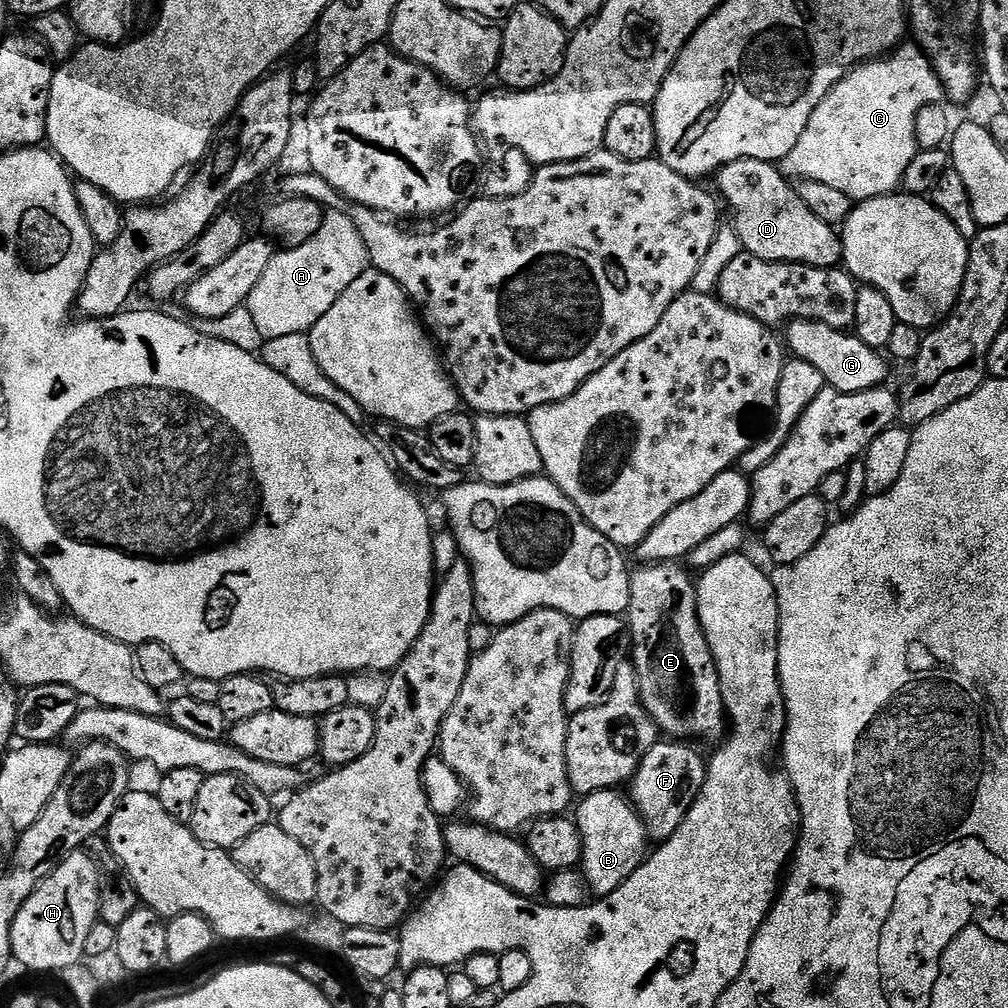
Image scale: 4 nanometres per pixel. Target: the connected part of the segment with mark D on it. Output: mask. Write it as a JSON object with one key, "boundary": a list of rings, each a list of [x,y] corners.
{"boundary":[[[742,158],[738,162],[730,162],[725,168],[715,173],[715,191],[720,191],[719,199],[728,203],[732,211],[730,227],[738,234],[740,247],[743,251],[754,254],[763,260],[769,260],[775,264],[809,264],[815,268],[835,268],[841,263],[840,238],[837,229],[833,225],[822,222],[822,218],[814,218],[810,210],[798,195],[795,187],[791,188],[789,177],[773,161],[755,160],[754,158]]]}

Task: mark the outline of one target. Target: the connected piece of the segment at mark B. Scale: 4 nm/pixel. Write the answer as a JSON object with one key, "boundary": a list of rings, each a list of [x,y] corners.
{"boundary":[[[615,788],[598,790],[583,797],[574,808],[574,819],[582,840],[578,868],[589,893],[596,898],[606,898],[618,890],[618,886],[622,886],[622,882],[626,882],[626,878],[630,878],[630,874],[634,874],[634,870],[644,863],[649,851],[648,827],[644,825],[644,819],[632,805],[631,799],[622,793]]]}

